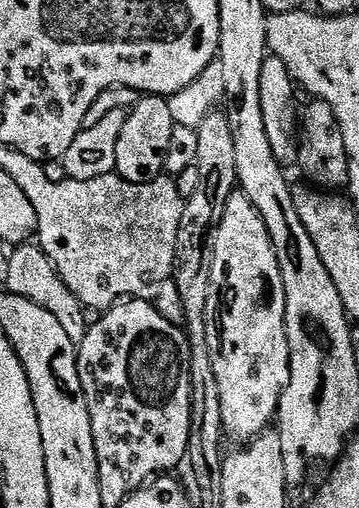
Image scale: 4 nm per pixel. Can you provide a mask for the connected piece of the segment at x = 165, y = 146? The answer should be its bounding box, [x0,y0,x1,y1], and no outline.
[115,96,176,184]

